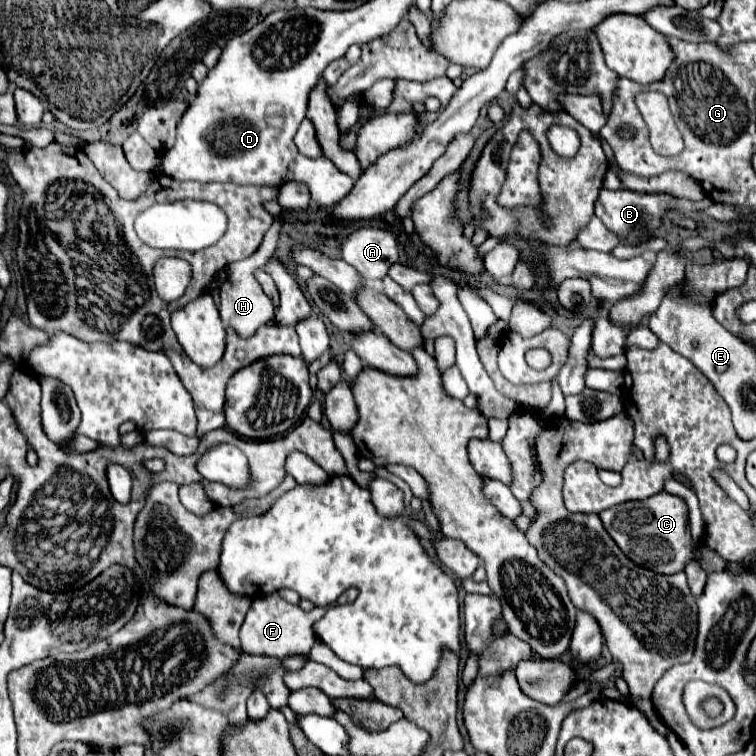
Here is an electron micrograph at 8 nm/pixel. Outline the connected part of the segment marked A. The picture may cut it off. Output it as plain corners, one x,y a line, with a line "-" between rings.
361,227
361,229
355,229
343,243
343,261
347,261
349,265
353,265
361,277
367,281
367,283
373,283
373,281
381,281
389,267
393,263
397,263
397,241
395,237
385,231
385,229
373,229
373,227

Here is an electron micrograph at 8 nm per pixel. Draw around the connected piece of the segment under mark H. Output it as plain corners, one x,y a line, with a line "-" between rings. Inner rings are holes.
279,215
275,219
275,223
269,227
269,231
265,233
263,237
263,243
259,245
259,249
249,257
249,259
243,259
243,261
237,261
237,263
231,263
227,269
229,269
229,275
227,275
227,281
221,285
221,303
219,303
219,313
221,313
221,319
227,327
235,329
241,337
251,337
261,325
269,323
273,319
273,303
271,299
263,293
261,285
255,281
255,275
253,271
263,267
263,263
267,263
271,259
271,255
275,253
275,247
277,247
277,239
279,239
279,233
281,233
281,227
283,227
283,215

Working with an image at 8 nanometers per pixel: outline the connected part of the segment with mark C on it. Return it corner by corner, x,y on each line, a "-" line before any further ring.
657,493
645,501
625,501
621,505
609,507
599,513
605,529
621,551
637,565
651,569
655,573
673,575
685,569
685,565
695,557
695,543
691,539
689,509
687,503
671,493

